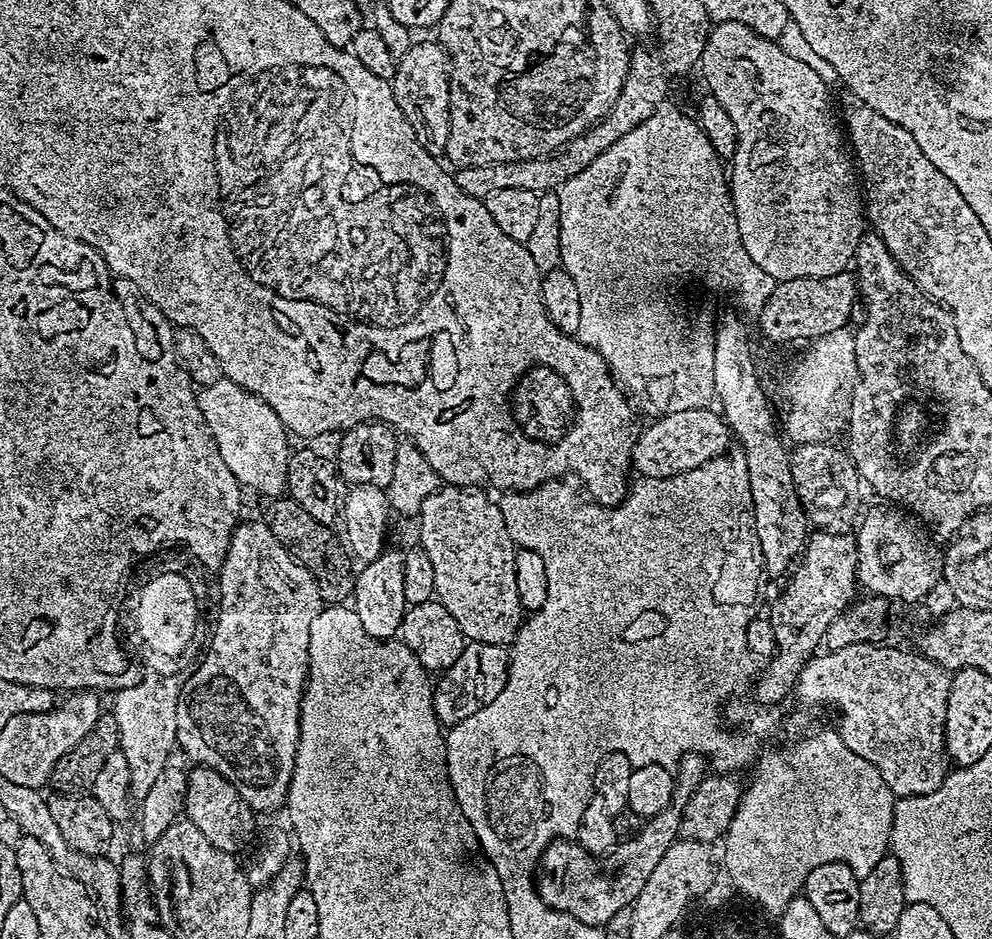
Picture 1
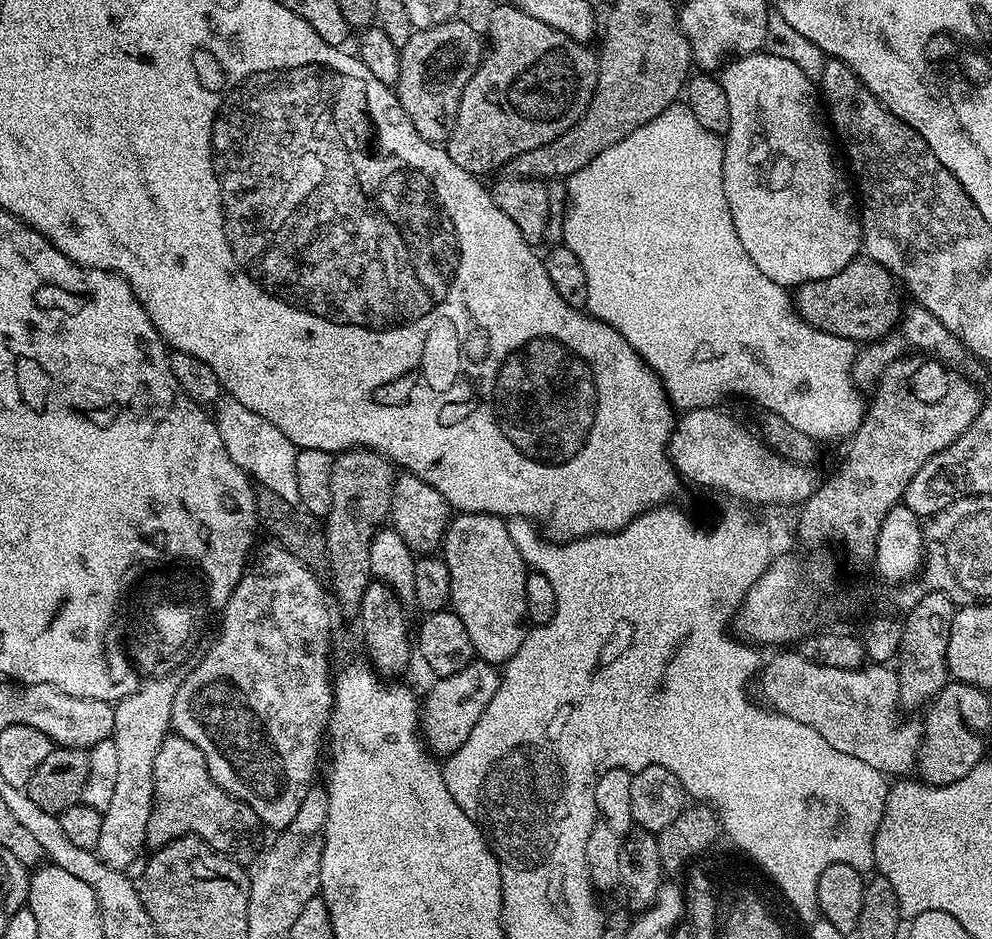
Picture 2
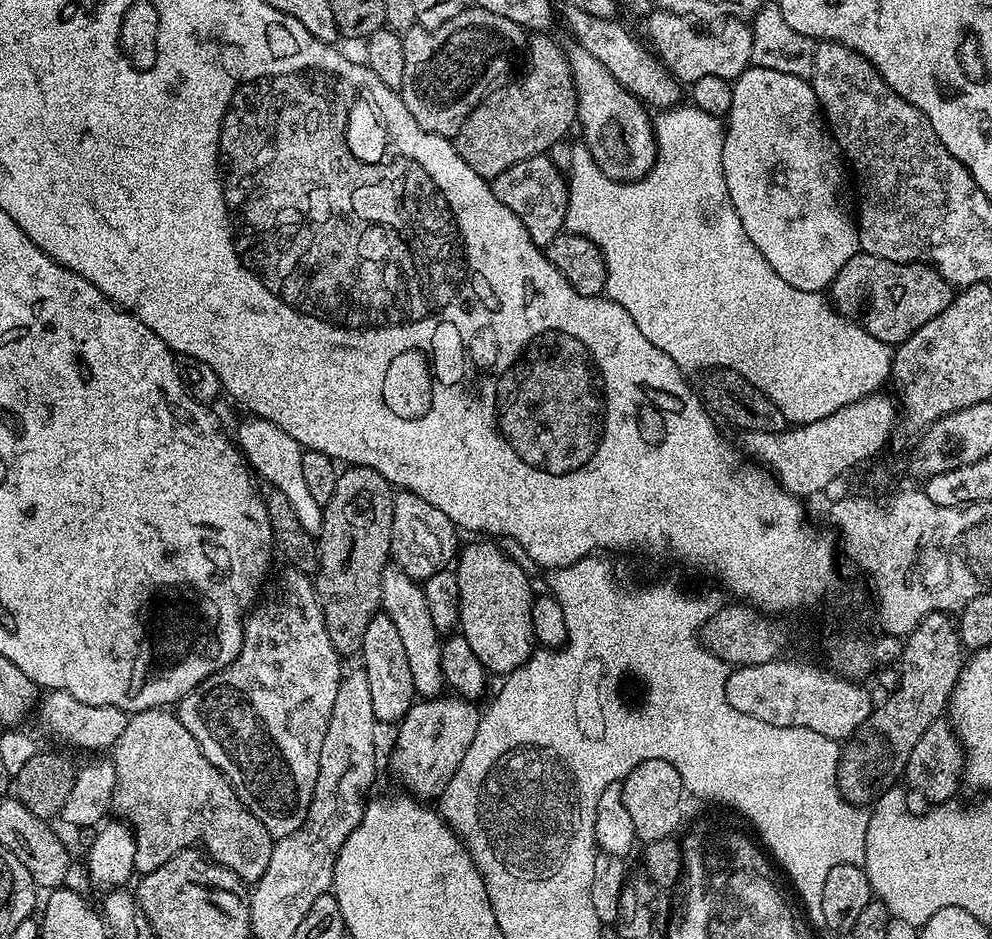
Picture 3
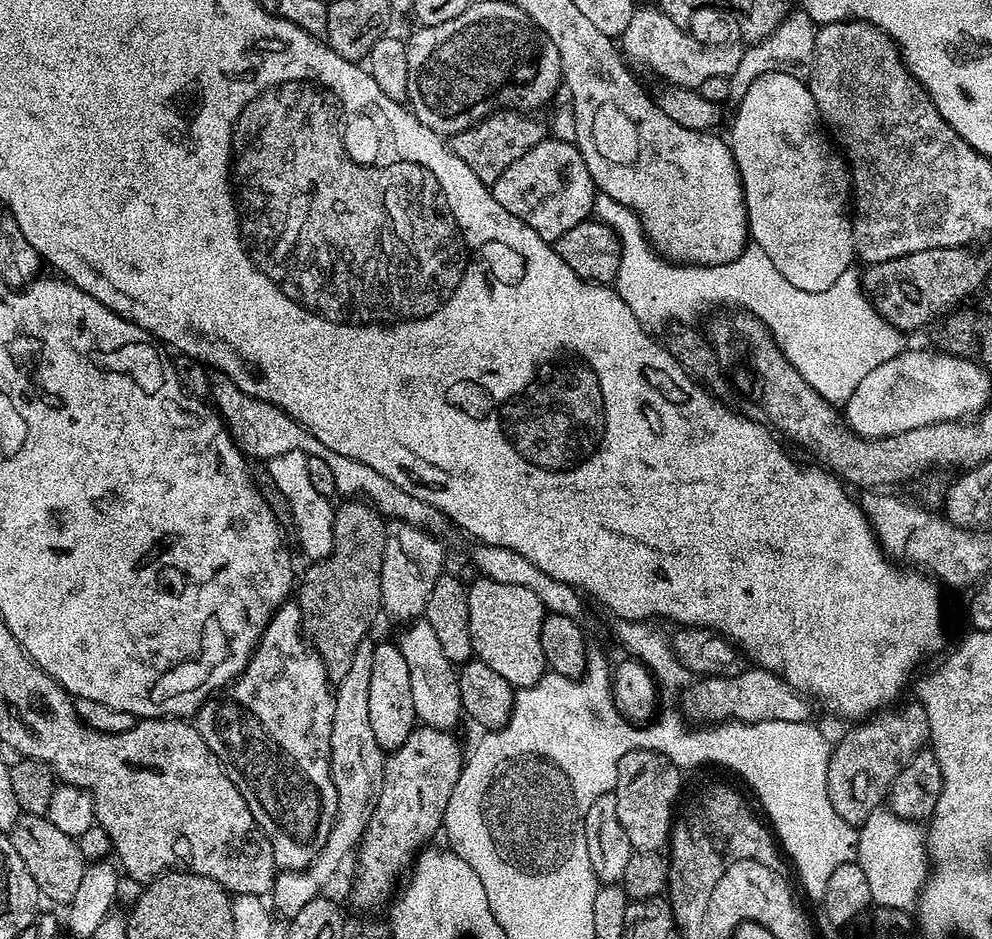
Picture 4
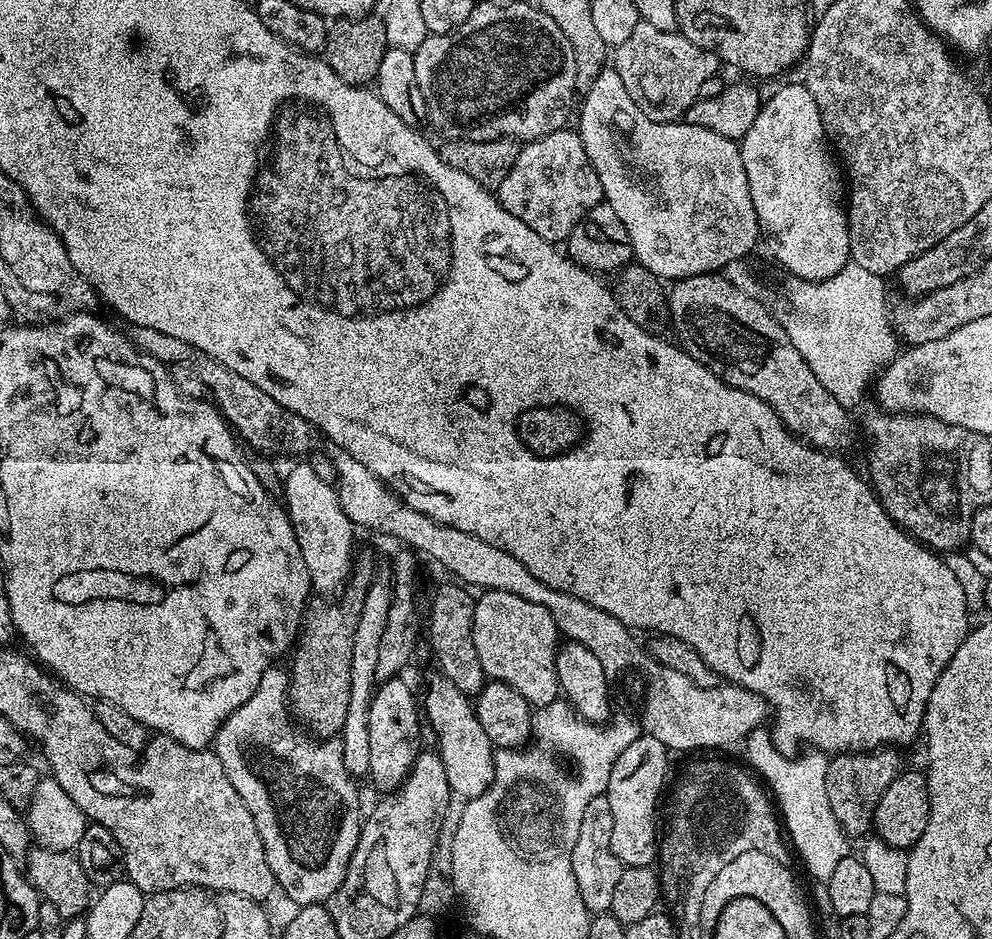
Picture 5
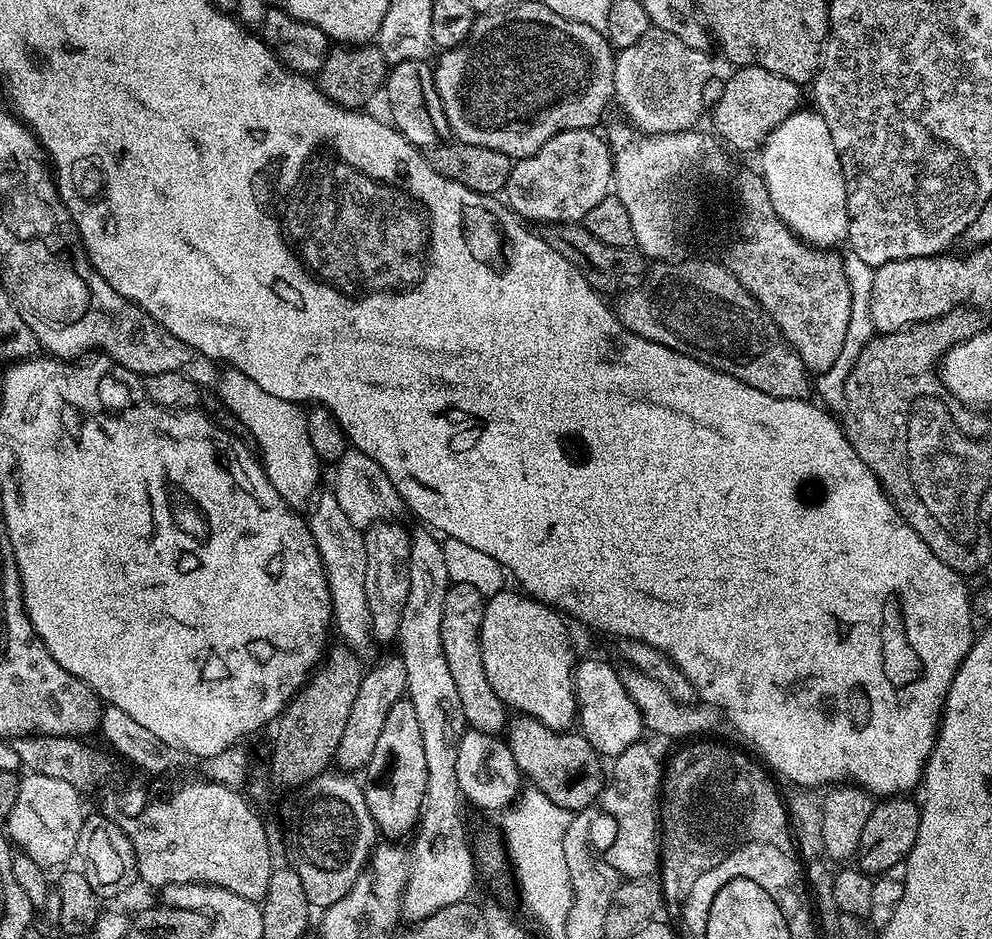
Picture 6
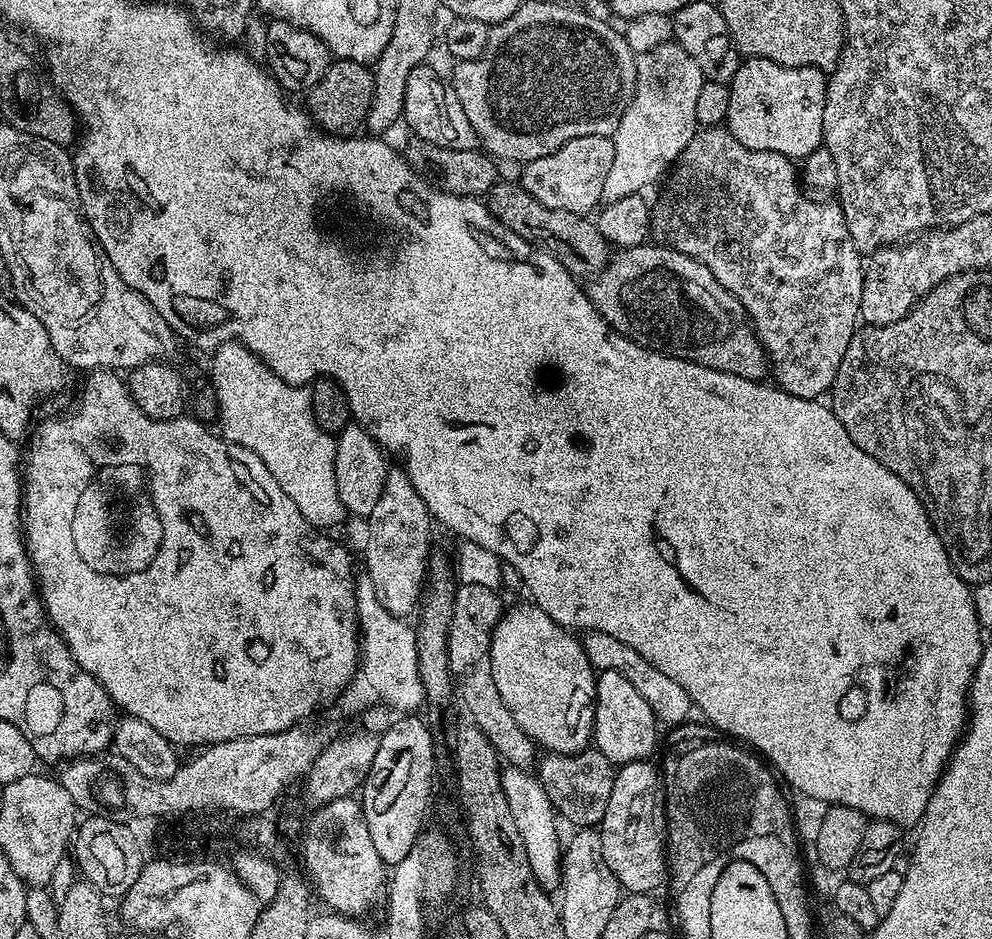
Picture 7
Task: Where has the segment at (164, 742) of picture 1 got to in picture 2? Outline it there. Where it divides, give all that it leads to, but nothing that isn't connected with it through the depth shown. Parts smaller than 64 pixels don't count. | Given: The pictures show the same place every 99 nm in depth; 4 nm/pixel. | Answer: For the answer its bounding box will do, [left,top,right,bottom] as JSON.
[94,676,177,871]

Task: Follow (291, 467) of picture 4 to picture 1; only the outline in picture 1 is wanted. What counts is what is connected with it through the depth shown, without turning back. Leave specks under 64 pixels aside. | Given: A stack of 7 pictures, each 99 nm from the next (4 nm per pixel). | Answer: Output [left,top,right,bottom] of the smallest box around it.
[196,379,290,498]

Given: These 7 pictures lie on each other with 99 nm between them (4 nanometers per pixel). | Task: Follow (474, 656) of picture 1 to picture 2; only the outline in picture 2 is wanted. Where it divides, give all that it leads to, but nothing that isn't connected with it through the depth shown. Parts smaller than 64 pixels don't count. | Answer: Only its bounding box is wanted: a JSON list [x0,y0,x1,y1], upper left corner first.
[420,658,501,758]

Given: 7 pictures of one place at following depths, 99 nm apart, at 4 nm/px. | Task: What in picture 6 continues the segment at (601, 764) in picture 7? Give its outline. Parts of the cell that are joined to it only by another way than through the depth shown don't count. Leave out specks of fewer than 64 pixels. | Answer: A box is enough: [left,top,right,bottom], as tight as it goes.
[506,714,606,814]

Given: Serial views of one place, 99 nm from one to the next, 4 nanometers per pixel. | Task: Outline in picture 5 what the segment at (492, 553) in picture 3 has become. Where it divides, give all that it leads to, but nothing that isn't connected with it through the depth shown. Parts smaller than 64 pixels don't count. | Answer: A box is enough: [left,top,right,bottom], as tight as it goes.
[474,590,561,710]

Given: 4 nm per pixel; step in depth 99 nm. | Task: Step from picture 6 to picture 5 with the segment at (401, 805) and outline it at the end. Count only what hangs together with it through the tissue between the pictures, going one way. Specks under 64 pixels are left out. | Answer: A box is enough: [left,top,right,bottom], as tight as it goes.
[368,678,422,794]

